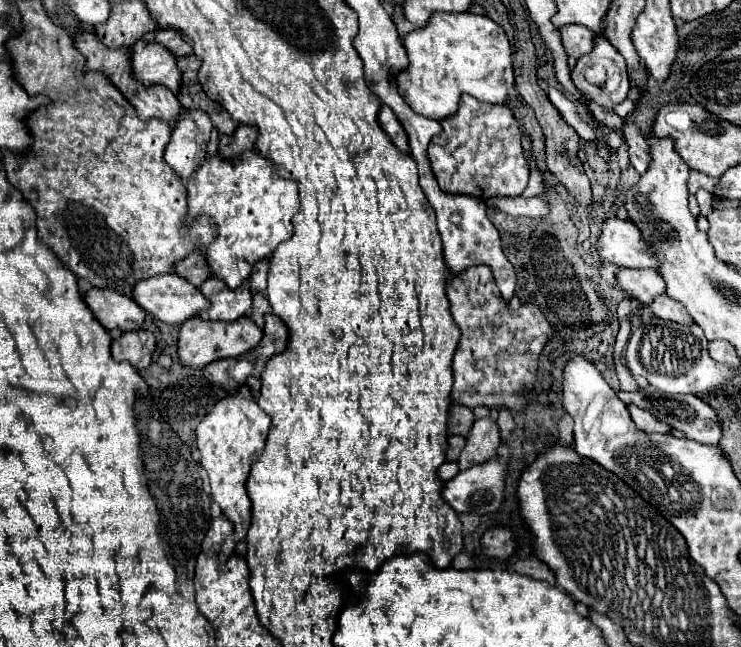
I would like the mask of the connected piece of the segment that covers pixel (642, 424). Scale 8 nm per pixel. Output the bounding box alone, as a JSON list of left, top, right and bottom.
[626,404,670,434]

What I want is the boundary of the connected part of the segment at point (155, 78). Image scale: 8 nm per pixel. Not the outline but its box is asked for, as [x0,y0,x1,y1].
[132,40,182,94]

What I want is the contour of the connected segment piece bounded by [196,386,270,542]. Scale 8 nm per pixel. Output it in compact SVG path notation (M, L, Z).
M242 386L236 394L220 400L196 428L196 442L202 456L200 464L208 470L212 498L218 502L228 520L234 524L236 542L240 542L250 528L252 502L246 492L246 480L252 464L264 450L268 430L270 430L270 416L256 404L248 386Z

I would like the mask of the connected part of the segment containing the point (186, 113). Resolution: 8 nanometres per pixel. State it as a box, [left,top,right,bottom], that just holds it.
[164,108,212,178]

